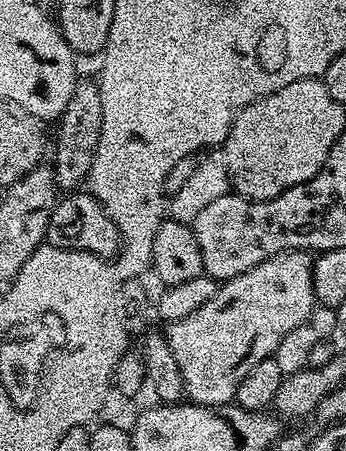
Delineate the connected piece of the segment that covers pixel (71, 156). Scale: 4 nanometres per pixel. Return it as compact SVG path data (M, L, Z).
M79 77L71 93L70 103L58 119L60 130L54 150L52 167L55 172L57 187L64 192L79 189L83 180L91 175L94 156L102 132L102 96L99 81L95 78Z

